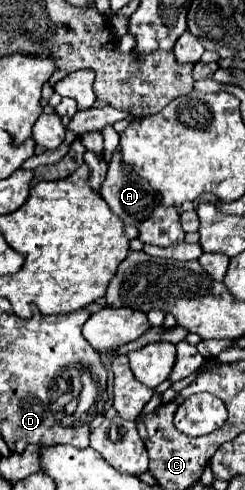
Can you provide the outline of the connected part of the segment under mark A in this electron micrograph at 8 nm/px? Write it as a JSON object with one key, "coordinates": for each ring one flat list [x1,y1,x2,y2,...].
{"coordinates":[[117,148,107,162,107,176,101,182,101,198,109,204,113,214,117,214,125,224,133,224,139,228,139,238,143,244,153,244,153,246,169,246,169,244,179,244,185,240,185,232,179,222,179,214,175,206,163,206,161,202,153,200,157,192,149,186,147,180,143,180,139,174,133,172,133,168,123,166,123,156,121,148]]}

